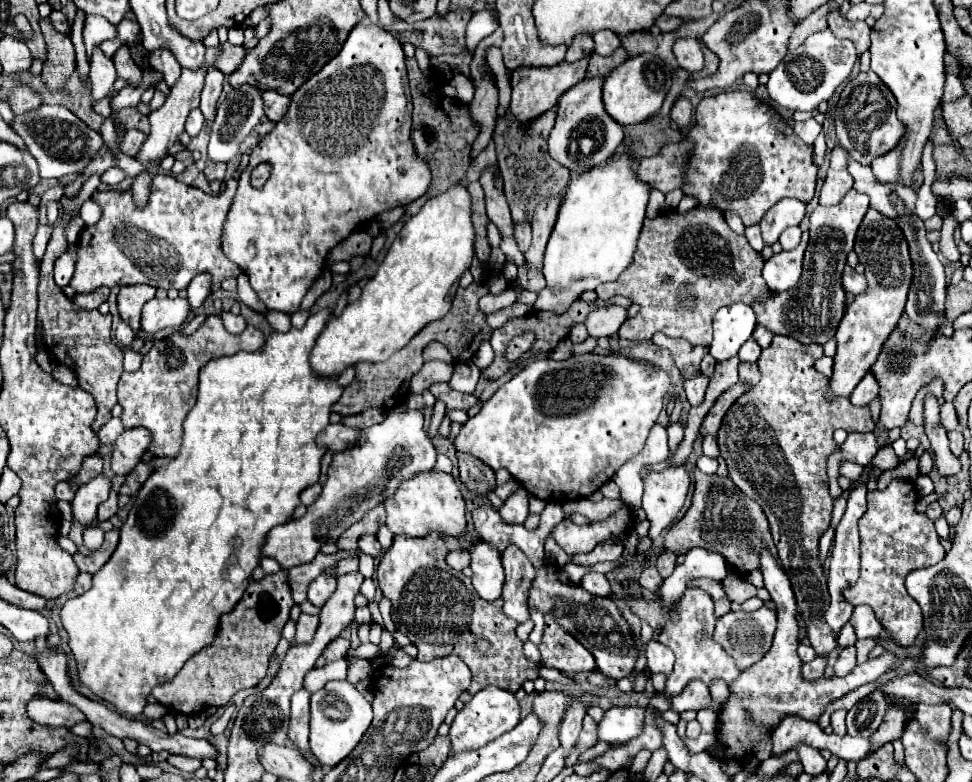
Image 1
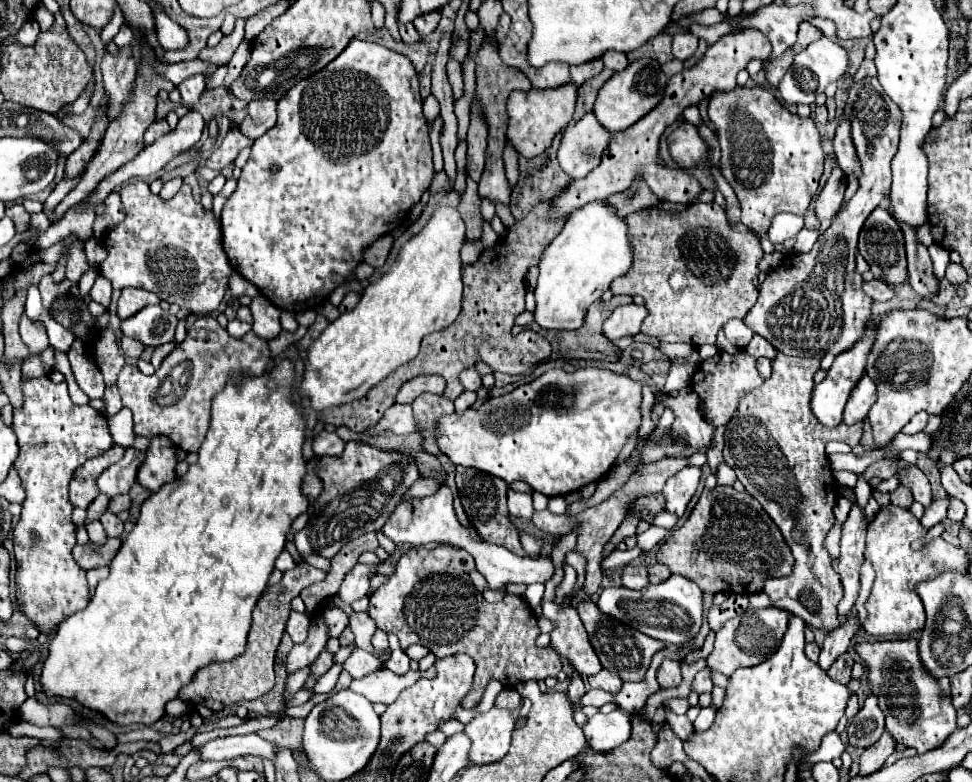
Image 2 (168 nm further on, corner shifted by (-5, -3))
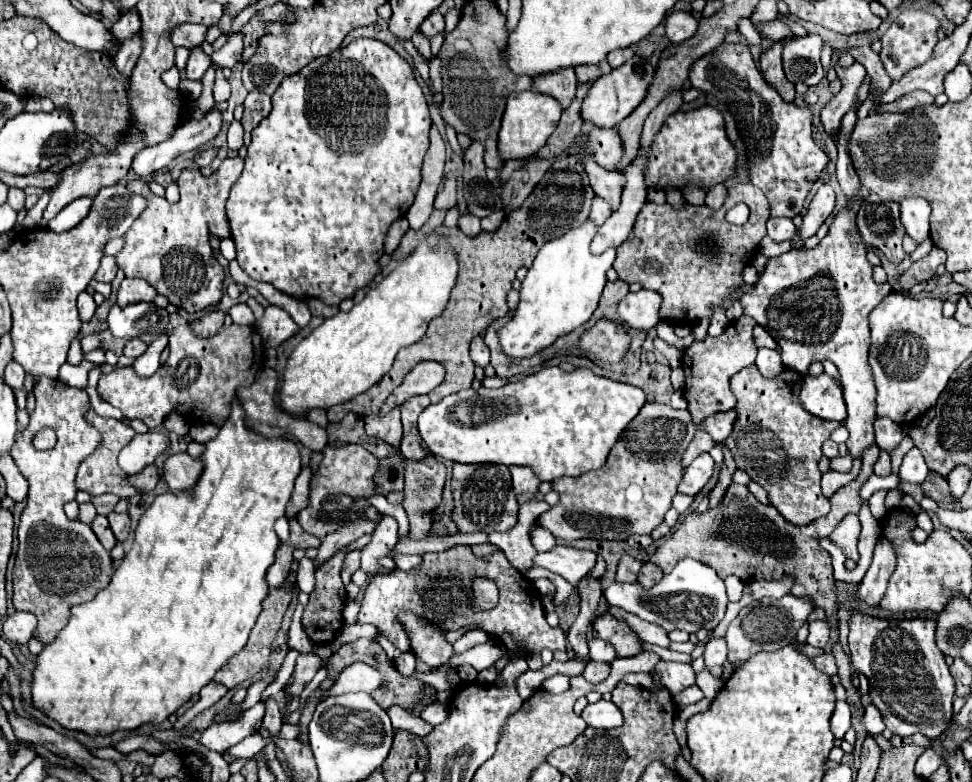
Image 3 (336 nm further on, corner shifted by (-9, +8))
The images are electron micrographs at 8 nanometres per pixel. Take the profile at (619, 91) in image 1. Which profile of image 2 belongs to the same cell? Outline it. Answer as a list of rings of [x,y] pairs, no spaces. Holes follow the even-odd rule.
[[[637,59],[627,65],[621,73],[615,73],[599,91],[599,97],[595,101],[595,115],[601,121],[603,127],[607,127],[613,133],[625,131],[633,123],[637,123],[641,117],[645,117],[649,111],[653,111],[661,99],[665,97],[667,77],[661,69],[661,65],[655,59]]]

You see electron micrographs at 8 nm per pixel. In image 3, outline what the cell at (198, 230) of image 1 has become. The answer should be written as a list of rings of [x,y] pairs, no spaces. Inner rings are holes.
[[[239,156],[225,158],[211,176],[203,176],[197,166],[185,168],[177,180],[180,191],[177,204],[169,204],[165,198],[155,196],[143,180],[127,182],[131,192],[147,198],[147,208],[125,234],[125,248],[117,254],[117,264],[125,276],[147,280],[157,294],[167,296],[169,304],[183,308],[185,312],[201,312],[219,304],[223,296],[223,268],[215,260],[209,240],[211,236],[217,240],[231,236],[225,202],[241,172],[243,160]]]

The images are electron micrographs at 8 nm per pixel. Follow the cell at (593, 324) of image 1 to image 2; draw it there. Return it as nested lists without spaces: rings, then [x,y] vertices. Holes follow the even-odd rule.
[[[623,305],[617,307],[603,323],[603,335],[607,339],[619,339],[619,337],[627,337],[627,335],[635,335],[639,333],[639,327],[645,319],[647,309],[643,305]]]

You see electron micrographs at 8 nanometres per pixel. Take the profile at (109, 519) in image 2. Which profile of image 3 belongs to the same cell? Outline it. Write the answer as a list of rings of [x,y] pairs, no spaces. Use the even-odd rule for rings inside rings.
[[[111,512],[107,518],[109,518],[109,524],[111,524],[111,530],[113,530],[115,538],[117,538],[119,542],[125,542],[127,536],[129,536],[129,526],[131,526],[129,516],[127,516],[127,514]]]

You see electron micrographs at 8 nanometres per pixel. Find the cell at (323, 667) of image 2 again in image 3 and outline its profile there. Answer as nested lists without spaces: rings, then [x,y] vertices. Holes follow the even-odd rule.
[[[307,654],[307,656],[299,656],[295,670],[293,670],[293,678],[291,684],[285,688],[289,692],[291,698],[299,698],[303,688],[313,680],[313,676],[317,674],[317,670],[321,668],[321,658],[317,658],[315,654]]]

